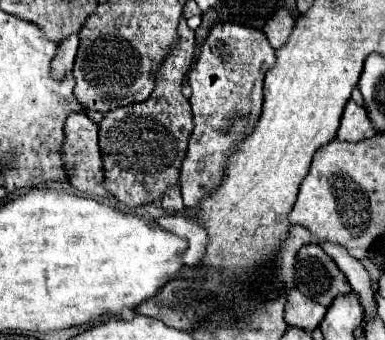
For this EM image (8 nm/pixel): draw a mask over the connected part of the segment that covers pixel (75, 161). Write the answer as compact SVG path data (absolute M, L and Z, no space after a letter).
M70 113L64 123L64 145L62 145L62 161L64 161L64 171L78 191L92 195L92 197L106 197L114 199L110 191L104 187L104 165L100 157L100 147L98 147L98 125L84 113Z

